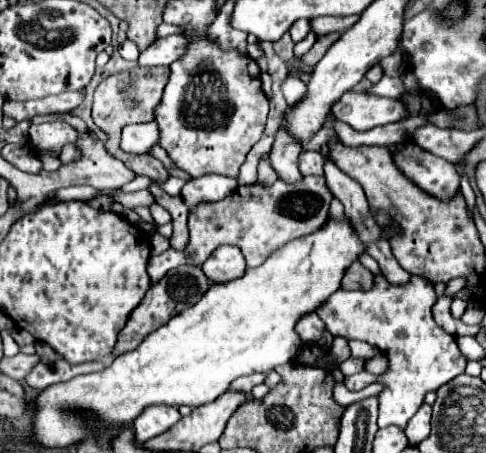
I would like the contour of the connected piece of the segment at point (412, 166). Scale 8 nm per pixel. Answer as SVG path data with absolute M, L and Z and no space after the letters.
M408 145L406 151L394 159L406 177L438 199L452 199L460 187L458 169L452 163L420 149L418 145Z

